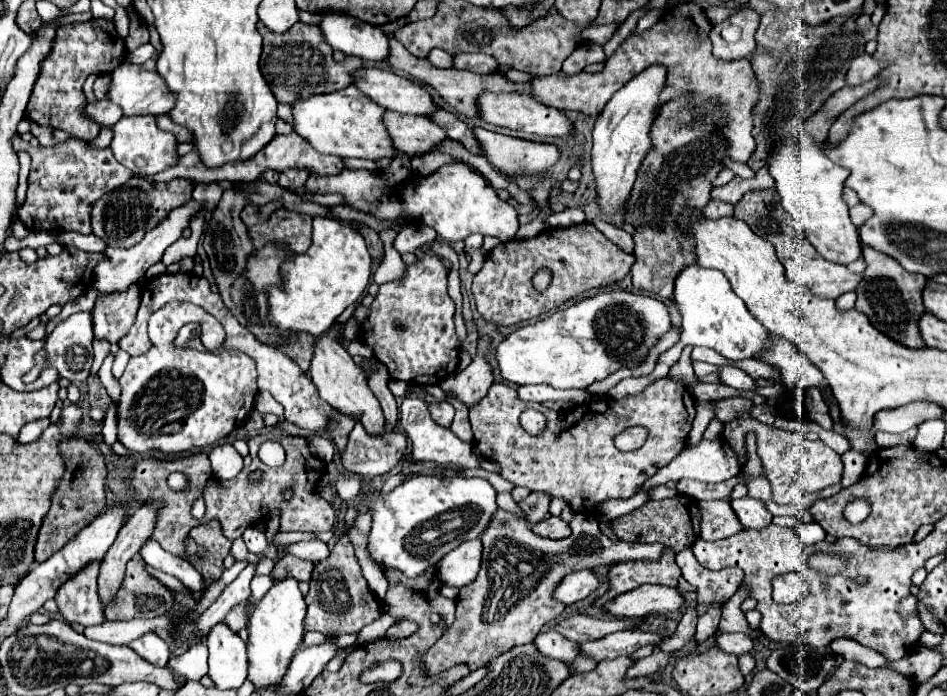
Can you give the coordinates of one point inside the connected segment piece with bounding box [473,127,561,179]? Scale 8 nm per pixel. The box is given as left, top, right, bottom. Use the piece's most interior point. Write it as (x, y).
(512, 156)

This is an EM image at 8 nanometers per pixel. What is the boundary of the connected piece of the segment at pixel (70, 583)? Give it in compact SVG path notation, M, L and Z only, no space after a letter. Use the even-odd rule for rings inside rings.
M91 563L85 571L73 575L57 589L55 601L59 607L59 615L67 623L81 623L85 627L99 625L105 621L103 607L97 597L97 577L101 563Z

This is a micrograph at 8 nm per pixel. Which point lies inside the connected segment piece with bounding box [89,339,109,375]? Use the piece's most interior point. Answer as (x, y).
(101, 347)

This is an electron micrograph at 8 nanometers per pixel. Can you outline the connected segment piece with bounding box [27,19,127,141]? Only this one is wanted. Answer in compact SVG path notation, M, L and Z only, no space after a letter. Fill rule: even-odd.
M97 19L59 27L57 39L53 39L53 47L45 57L45 63L41 63L41 75L33 85L33 93L27 105L27 119L43 127L63 129L79 139L93 141L99 135L101 127L81 115L81 109L85 105L83 83L91 73L99 75L111 73L123 61L123 53L127 51L123 49L123 39L117 35L113 21L105 21L105 27ZM103 31L105 39L101 39L99 35Z

